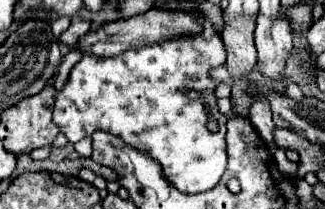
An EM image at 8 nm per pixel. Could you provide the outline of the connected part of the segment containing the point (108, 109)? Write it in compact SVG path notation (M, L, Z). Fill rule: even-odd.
M207 19L199 37L129 49L117 57L83 57L75 63L63 89L57 93L53 121L71 143L93 135L97 129L113 133L127 145L159 161L167 181L181 193L209 191L221 181L227 167L227 117L217 109L213 97L217 83L209 77L209 69L223 61L223 41ZM187 89L197 91L199 99L183 95ZM209 115L219 125L217 133L207 129Z

